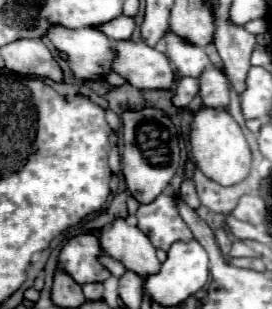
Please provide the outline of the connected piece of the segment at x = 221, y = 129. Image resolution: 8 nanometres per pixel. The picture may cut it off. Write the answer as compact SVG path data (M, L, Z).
M201 107L191 123L191 155L195 165L219 185L241 183L249 175L251 149L239 127L239 123L229 115L227 109Z

